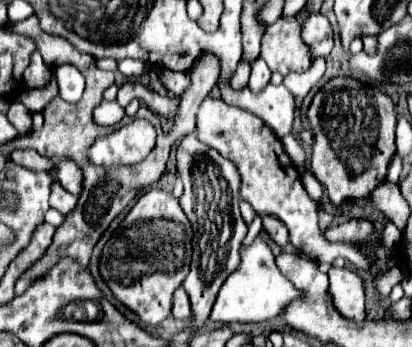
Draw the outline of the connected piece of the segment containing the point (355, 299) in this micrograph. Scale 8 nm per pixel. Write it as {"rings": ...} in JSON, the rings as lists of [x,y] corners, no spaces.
{"rings":[[[351,269],[329,270],[329,289],[327,293],[331,295],[333,307],[347,319],[351,321],[363,321],[365,309],[363,309],[363,299],[365,299],[365,279],[361,279],[355,271]]]}

